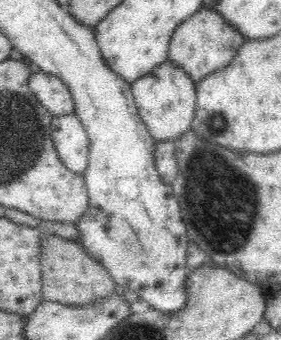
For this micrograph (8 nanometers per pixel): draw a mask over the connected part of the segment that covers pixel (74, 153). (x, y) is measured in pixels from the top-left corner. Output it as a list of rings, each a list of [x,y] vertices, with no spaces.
[[[75,114],[53,116],[51,138],[60,161],[74,175],[83,176],[88,165],[90,144]]]

